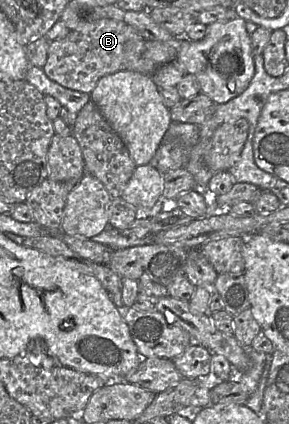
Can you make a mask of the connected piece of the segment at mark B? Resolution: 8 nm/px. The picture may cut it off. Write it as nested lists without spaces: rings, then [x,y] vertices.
[[[101,19],[82,30],[70,31],[63,39],[49,42],[43,71],[59,85],[90,95],[101,78],[125,71],[132,61],[137,61],[144,52],[145,44],[146,40],[125,22]]]

